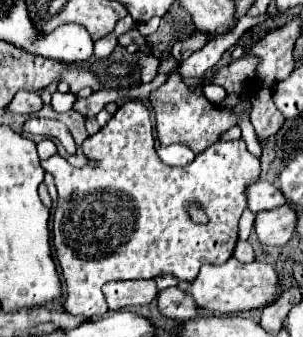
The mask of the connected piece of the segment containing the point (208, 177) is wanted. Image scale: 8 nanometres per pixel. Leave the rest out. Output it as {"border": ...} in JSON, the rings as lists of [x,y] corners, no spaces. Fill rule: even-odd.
{"border":[[[129,99],[117,109],[105,127],[83,141],[87,165],[71,167],[59,153],[41,161],[41,167],[55,177],[59,191],[53,213],[53,245],[65,279],[61,307],[71,315],[85,315],[89,319],[105,315],[109,309],[101,287],[107,281],[153,279],[163,273],[173,273],[181,281],[191,283],[201,265],[221,265],[233,255],[237,243],[237,223],[247,207],[245,187],[259,177],[259,159],[247,151],[243,139],[238,139],[217,141],[207,151],[199,153],[191,165],[169,167],[163,165],[155,153],[153,140],[153,124],[147,105],[139,99]],[[91,161],[97,161],[97,165],[91,167]],[[191,201],[201,203],[201,207],[207,211],[207,225],[197,225],[189,219],[185,207]]]}

